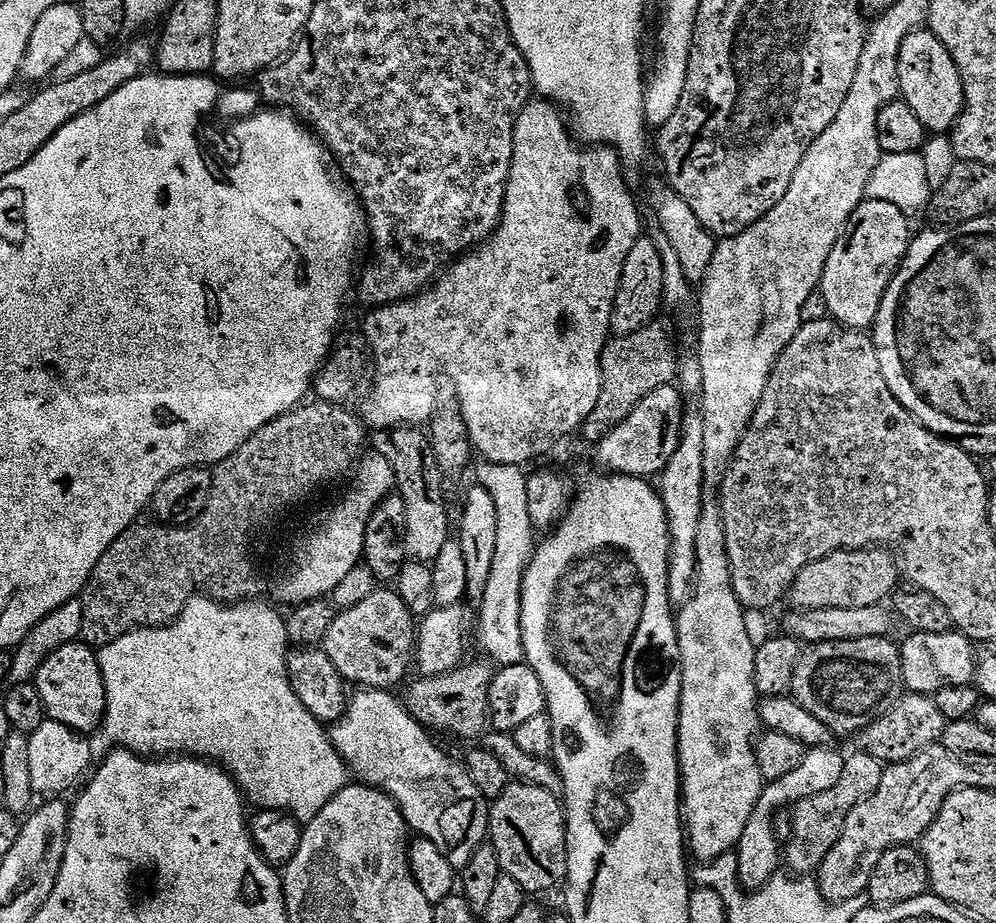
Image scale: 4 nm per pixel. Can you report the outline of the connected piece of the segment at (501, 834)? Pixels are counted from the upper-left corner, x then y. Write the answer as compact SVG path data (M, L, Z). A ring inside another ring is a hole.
M509 783L490 808L490 843L500 856L501 873L514 878L525 893L548 892L556 883L557 887L568 874L568 830L561 797L540 785Z

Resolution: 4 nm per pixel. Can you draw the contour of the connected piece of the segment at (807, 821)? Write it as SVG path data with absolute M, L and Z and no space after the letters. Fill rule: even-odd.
M856 750L854 754L845 759L842 766L842 778L830 786L830 790L822 790L822 794L814 794L805 800L799 800L791 809L792 812L792 833L788 836L788 844L783 849L782 856L786 861L787 871L792 874L812 874L820 867L820 863L830 854L834 842L842 834L842 826L854 810L865 798L872 796L874 790L884 777L885 765L880 763L878 758L870 754Z

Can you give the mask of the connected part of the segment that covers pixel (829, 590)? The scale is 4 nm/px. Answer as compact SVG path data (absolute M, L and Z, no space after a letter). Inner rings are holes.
M880 546L867 550L845 550L831 552L813 564L807 564L798 574L790 589L791 607L796 610L813 612L814 610L850 610L866 606L880 606L891 597L894 591L892 584L891 551Z

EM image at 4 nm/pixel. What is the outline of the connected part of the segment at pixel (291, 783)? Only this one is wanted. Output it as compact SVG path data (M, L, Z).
M196 596L188 601L187 606L180 611L180 615L167 626L159 628L137 628L135 632L128 632L122 638L110 642L105 648L99 649L98 659L104 690L106 707L104 720L99 728L91 733L90 743L92 751L97 757L103 758L113 750L127 750L145 758L164 758L169 754L187 754L193 758L203 758L215 762L236 782L237 788L249 801L256 803L257 809L273 808L279 812L290 812L295 820L307 822L314 819L333 798L347 788L350 783L348 765L336 753L325 725L302 706L298 694L288 681L288 626L283 615L279 616L268 604L258 604L256 600L232 602L225 604L204 596Z

